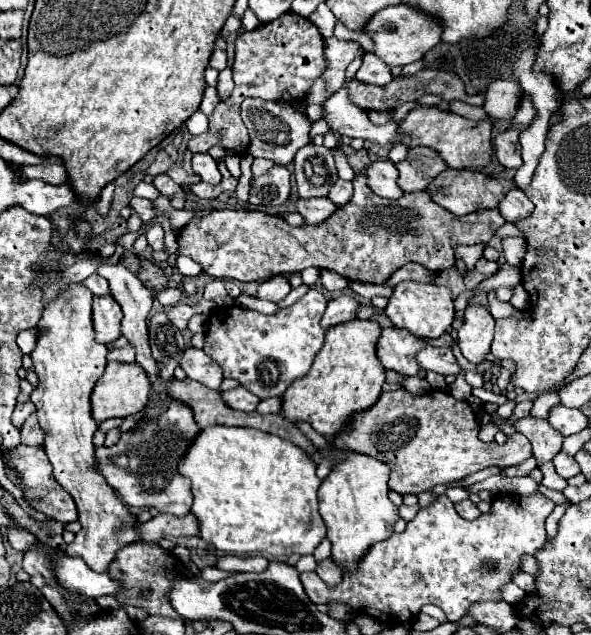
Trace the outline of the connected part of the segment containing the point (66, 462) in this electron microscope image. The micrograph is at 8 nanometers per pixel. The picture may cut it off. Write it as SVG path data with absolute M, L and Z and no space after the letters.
M71 283L67 285L63 291L59 291L59 295L51 301L43 301L43 315L37 323L39 329L39 339L37 339L37 347L31 353L33 359L33 369L39 377L37 387L31 393L31 401L37 407L37 417L39 417L39 425L45 431L45 453L53 465L53 475L59 481L59 485L71 493L71 497L75 499L77 511L79 511L79 523L83 525L83 529L75 535L75 541L67 545L65 553L69 557L81 557L93 571L97 573L105 573L109 563L115 559L115 553L123 547L129 545L133 541L137 541L137 533L133 531L135 519L133 515L123 507L123 503L115 497L115 491L107 485L107 481L103 479L103 475L99 475L95 471L95 457L93 457L93 433L97 431L97 423L91 417L91 403L89 403L89 395L97 383L97 379L103 375L105 365L107 365L107 347L95 341L95 327L93 327L93 317L91 317L91 303L93 303L93 293L83 285L83 283Z

